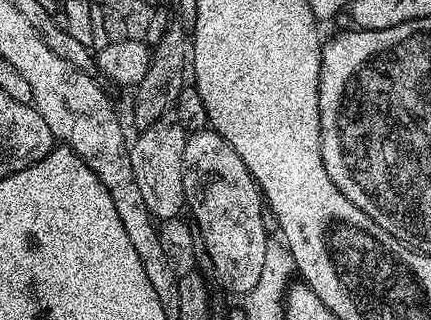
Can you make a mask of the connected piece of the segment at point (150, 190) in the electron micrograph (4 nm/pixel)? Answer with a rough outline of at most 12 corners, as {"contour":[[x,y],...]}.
{"contour":[[176,116],[140,130],[129,145],[135,183],[158,222],[187,205]]}

